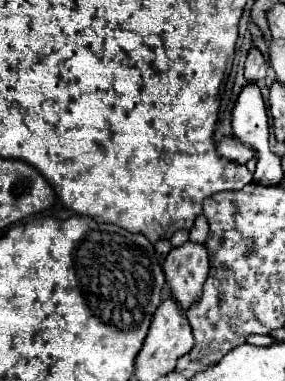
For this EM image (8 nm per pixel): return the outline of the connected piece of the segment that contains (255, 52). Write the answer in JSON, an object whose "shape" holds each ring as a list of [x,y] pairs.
{"shape":[[[253,45],[247,53],[247,61],[245,61],[245,79],[249,83],[261,83],[265,79],[265,71],[267,71],[267,65],[265,65],[265,59],[261,55],[261,51]]]}

